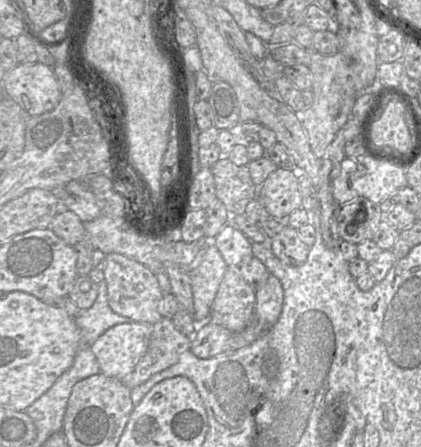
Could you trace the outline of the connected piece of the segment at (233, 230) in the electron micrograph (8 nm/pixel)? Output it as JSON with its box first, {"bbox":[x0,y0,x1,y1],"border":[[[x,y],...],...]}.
{"bbox":[215,225,253,266],"border":[[[225,225],[215,237],[215,245],[228,265],[238,266],[253,255],[252,243],[237,227]]]}

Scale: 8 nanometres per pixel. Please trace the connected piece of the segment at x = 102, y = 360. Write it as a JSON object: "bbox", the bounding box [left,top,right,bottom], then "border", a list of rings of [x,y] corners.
{"bbox":[92,324,153,380],"border":[[[117,324],[106,330],[92,345],[103,374],[122,380],[146,353],[153,324]]]}

